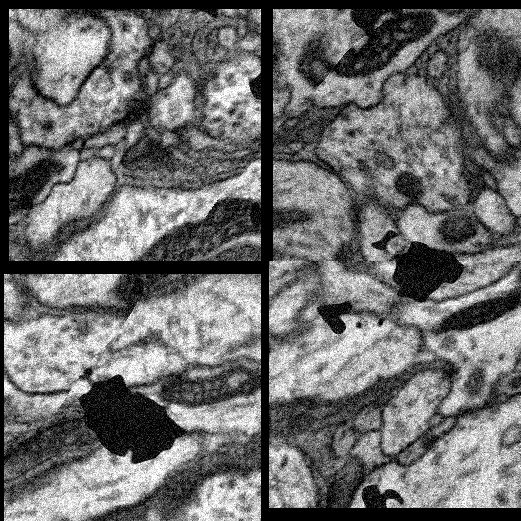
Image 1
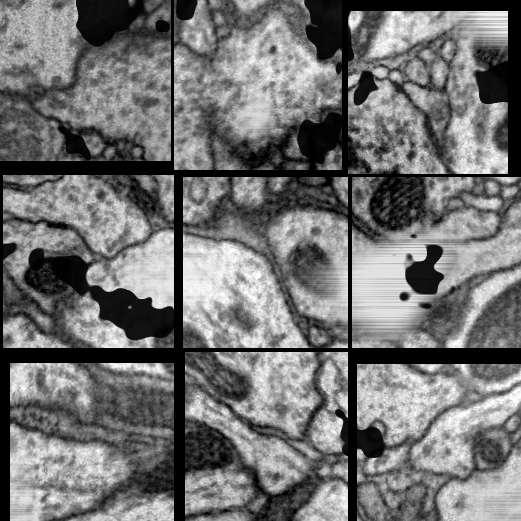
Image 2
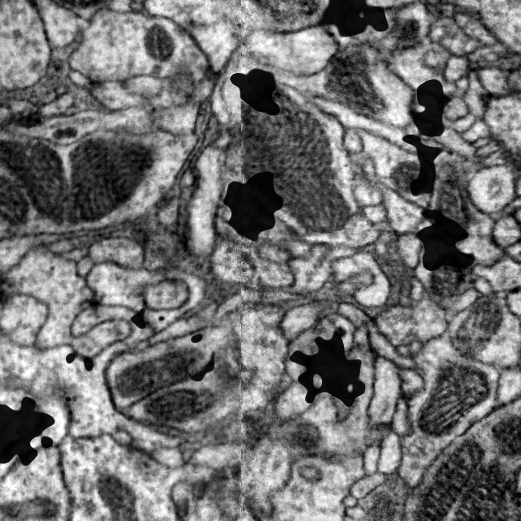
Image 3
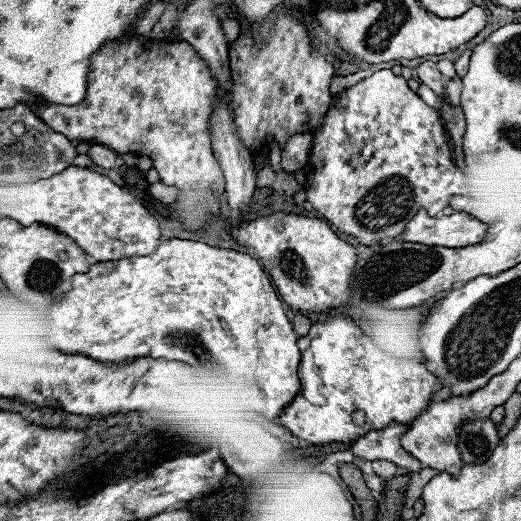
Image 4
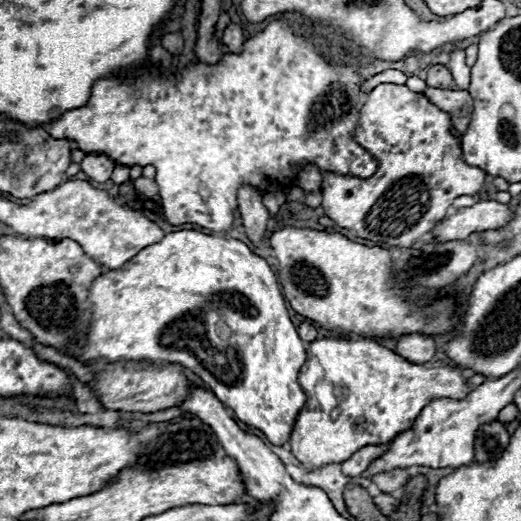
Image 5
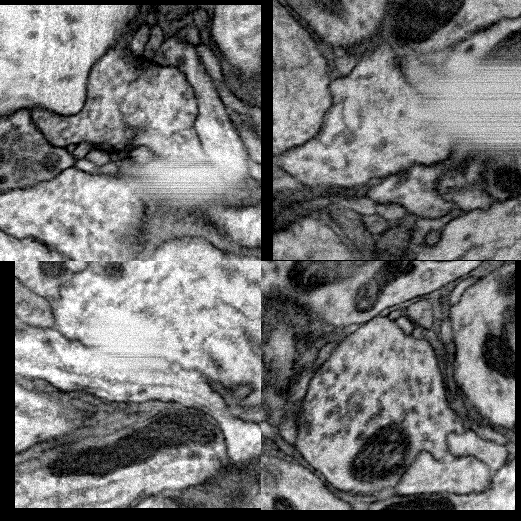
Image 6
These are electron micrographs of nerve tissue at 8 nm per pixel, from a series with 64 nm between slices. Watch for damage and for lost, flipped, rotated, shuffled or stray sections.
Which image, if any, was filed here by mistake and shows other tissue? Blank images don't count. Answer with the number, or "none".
3

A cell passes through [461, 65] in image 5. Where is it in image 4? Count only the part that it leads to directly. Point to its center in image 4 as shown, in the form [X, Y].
[454, 90]

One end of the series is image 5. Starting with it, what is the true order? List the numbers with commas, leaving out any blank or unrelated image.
5, 2, 4, 6, 1

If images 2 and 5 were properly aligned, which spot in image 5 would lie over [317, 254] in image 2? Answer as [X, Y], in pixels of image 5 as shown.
[308, 260]

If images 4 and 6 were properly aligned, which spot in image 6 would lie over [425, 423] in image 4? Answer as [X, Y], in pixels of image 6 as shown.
[457, 168]

